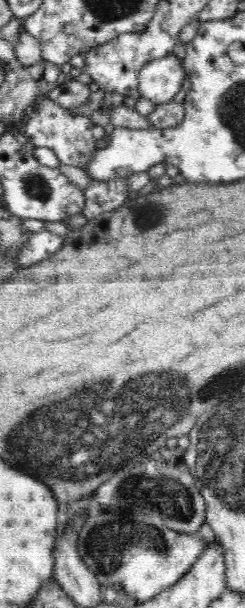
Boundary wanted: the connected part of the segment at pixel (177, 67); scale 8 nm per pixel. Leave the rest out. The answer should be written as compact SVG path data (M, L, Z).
M174 55L150 61L140 69L138 92L141 98L150 99L155 105L173 100L181 91L183 80L187 78L184 69Z

